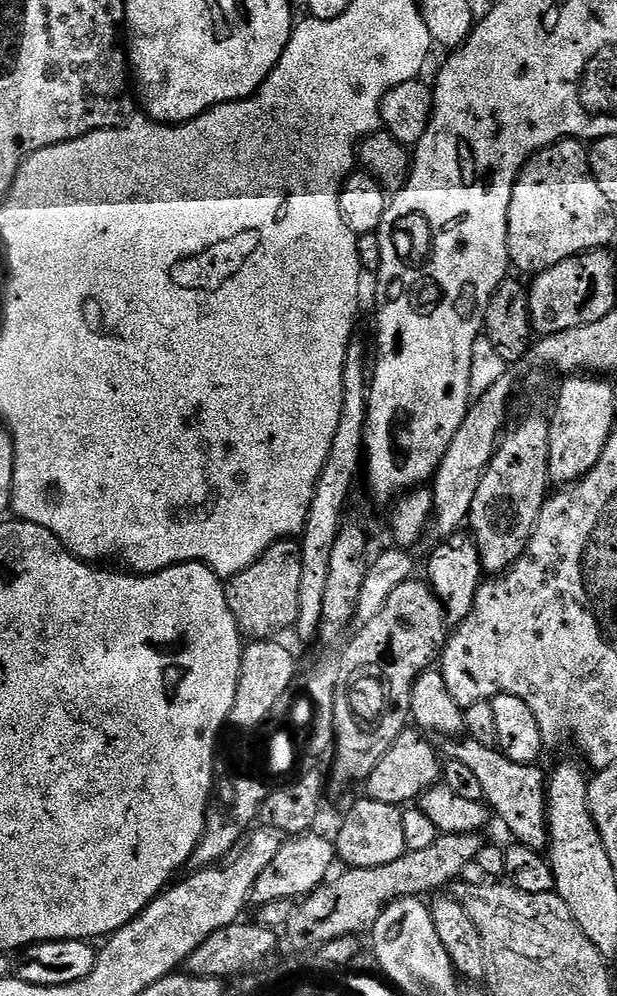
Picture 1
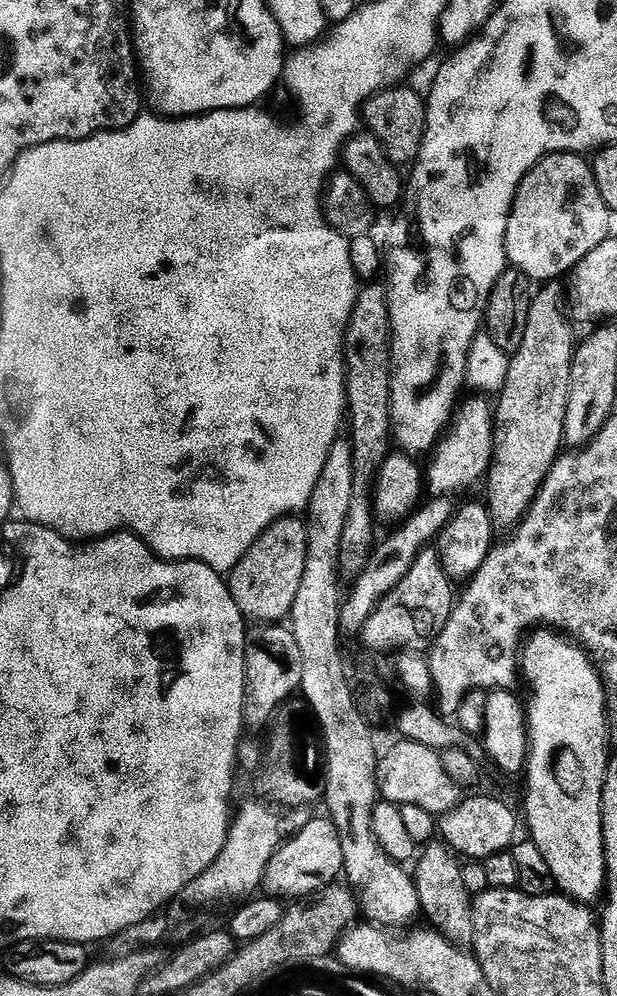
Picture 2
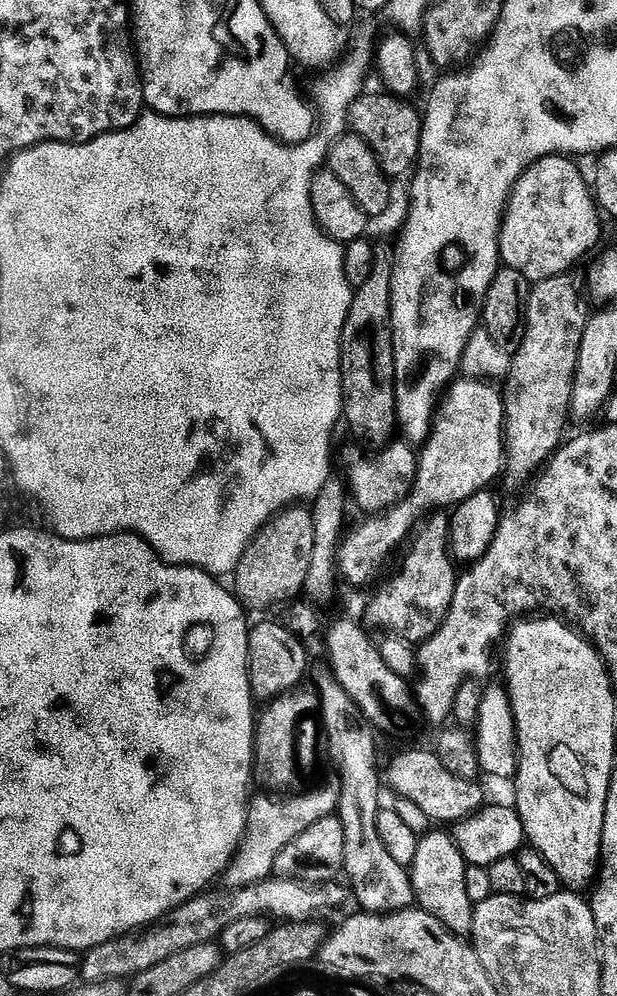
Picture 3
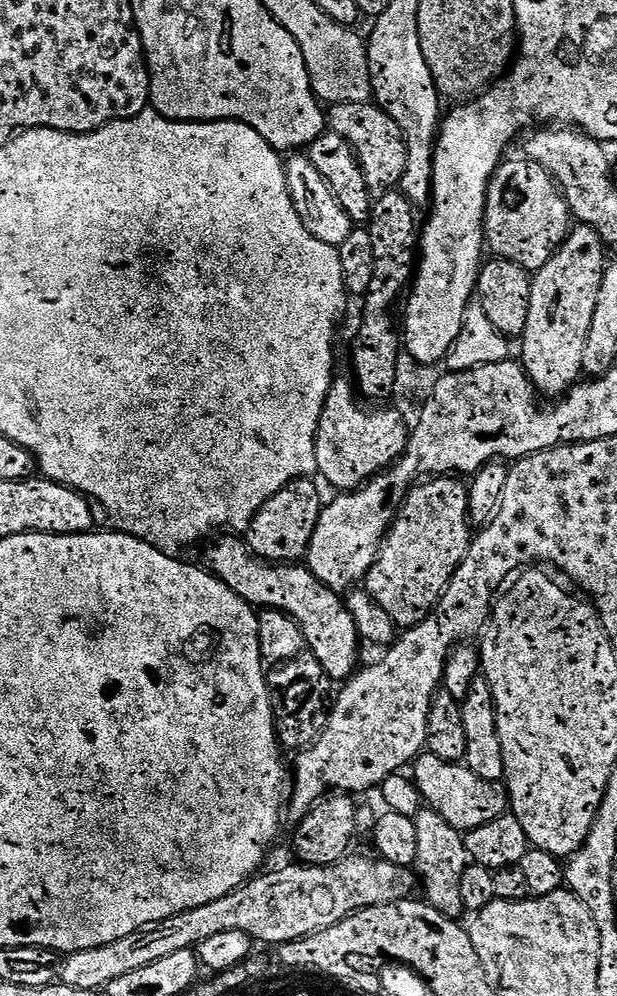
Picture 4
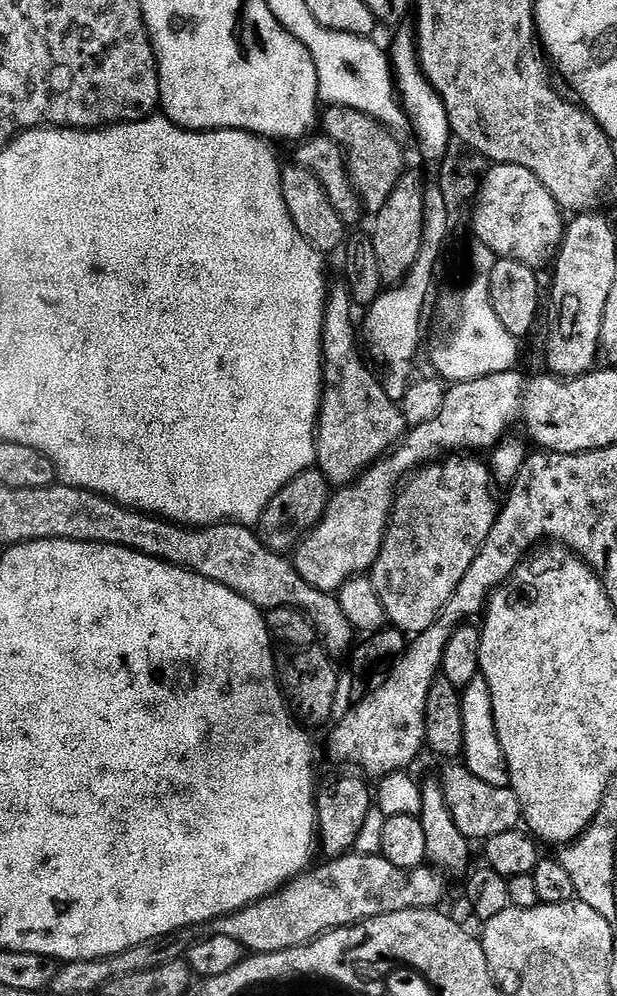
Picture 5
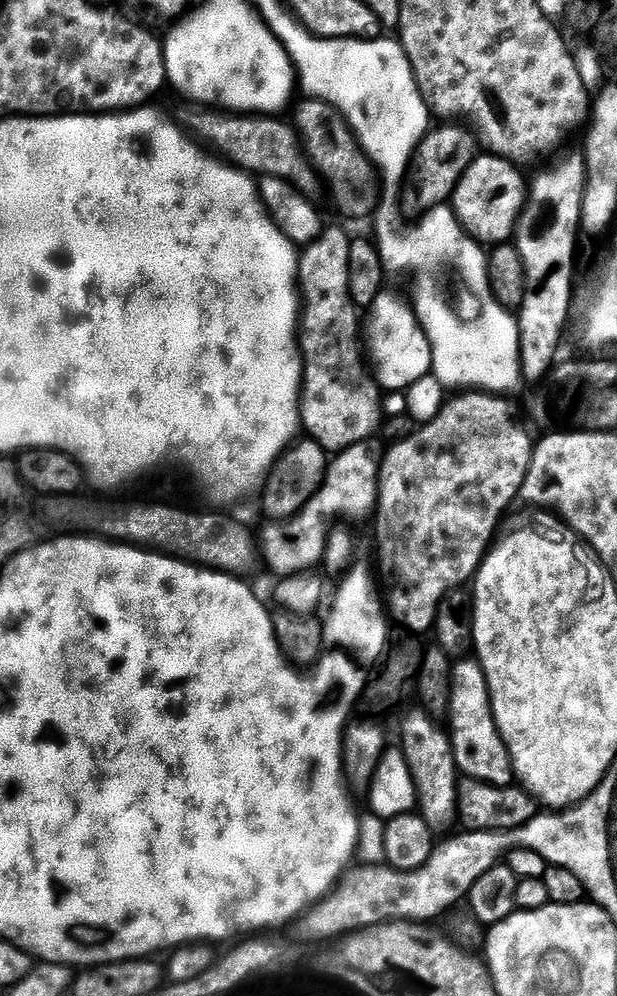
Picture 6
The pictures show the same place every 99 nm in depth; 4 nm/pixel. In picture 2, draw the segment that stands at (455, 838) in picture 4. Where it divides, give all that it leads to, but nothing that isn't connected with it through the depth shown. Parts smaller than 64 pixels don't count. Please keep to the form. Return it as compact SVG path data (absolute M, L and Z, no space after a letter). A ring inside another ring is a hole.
M436 842L425 847L418 860L420 866L417 872L414 872L414 881L423 915L428 915L427 923L454 947L468 950L476 943L472 917L474 900L463 884L461 865L456 864L455 859L457 860L457 857L443 843Z

